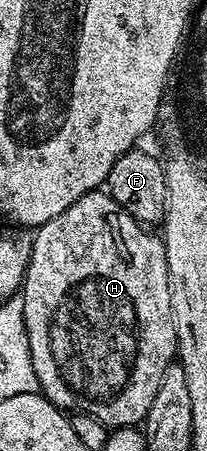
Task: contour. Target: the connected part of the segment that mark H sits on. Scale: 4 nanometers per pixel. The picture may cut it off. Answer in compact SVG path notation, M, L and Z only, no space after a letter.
M105 190L89 191L84 197L80 197L80 201L68 205L68 209L60 213L60 217L52 217L52 221L48 221L33 232L30 260L20 288L24 325L28 333L28 349L32 357L32 369L36 369L38 391L46 396L47 401L55 403L63 411L96 417L107 429L137 428L145 420L148 409L152 409L152 401L156 398L156 389L160 389L160 377L164 377L164 369L168 369L168 365L175 362L178 354L178 338L172 317L172 297L168 285L166 244L157 234L149 235L146 231L149 230L143 224L137 223Z

